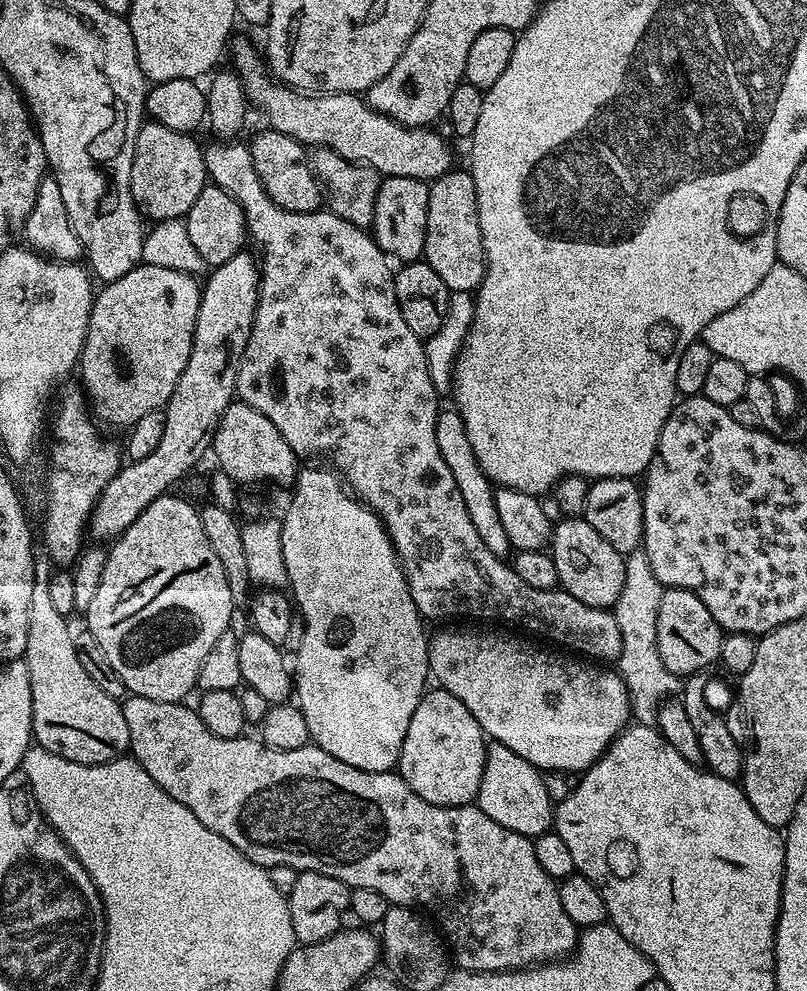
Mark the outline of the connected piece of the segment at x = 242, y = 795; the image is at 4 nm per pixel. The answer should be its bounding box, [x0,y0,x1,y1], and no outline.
[122,695,578,972]

